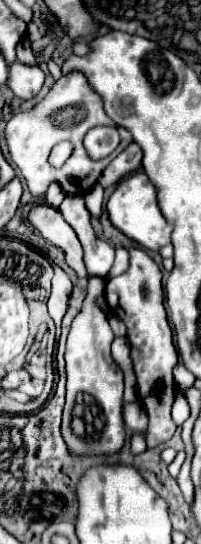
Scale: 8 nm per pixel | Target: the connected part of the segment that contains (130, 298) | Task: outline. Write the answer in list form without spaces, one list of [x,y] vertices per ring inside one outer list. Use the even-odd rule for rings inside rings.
[[[127,248],[129,252],[129,268],[111,278],[105,286],[107,302],[113,312],[123,310],[121,318],[129,328],[129,344],[131,344],[131,360],[133,370],[137,376],[137,392],[147,410],[149,426],[147,426],[147,450],[155,450],[175,434],[177,426],[171,420],[171,404],[175,398],[175,380],[173,380],[173,366],[177,364],[177,350],[173,344],[173,332],[167,322],[164,306],[164,291],[162,286],[163,274],[159,266],[141,250],[141,248]]]

